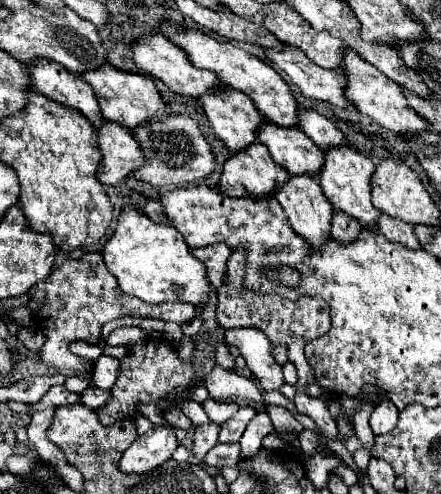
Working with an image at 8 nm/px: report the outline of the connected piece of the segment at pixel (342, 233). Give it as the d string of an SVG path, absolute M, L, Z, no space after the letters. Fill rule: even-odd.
M334 209L334 223L332 223L332 229L330 229L334 239L338 239L342 243L350 243L358 237L360 229L362 229L362 225L354 217L346 215L344 211Z

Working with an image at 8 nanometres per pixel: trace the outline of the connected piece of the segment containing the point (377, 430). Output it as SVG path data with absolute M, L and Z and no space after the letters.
M382 401L370 417L370 427L374 435L390 433L396 427L396 423L398 423L398 409L390 401Z

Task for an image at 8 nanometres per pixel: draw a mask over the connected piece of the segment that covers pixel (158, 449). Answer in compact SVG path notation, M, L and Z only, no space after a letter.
M160 425L146 431L146 435L136 437L136 441L126 449L120 459L120 469L126 473L146 473L172 457L178 441L174 427Z

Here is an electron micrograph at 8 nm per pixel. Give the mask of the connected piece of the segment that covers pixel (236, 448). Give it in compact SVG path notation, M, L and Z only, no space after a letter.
M218 443L210 455L204 457L204 463L214 469L236 467L240 463L240 443Z

